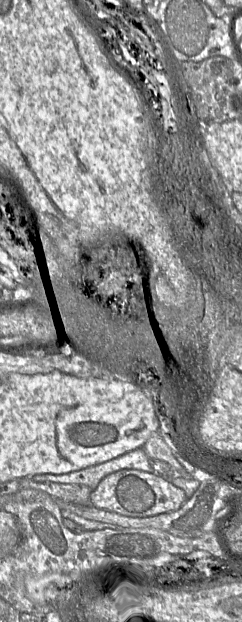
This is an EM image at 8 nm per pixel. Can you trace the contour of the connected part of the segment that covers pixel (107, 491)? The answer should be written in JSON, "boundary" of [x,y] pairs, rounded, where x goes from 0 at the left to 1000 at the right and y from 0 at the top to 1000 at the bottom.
{"boundary":[[[504,754],[430,767],[376,791],[372,810],[397,817],[533,831],[616,831],[740,818],[773,804],[764,791],[653,762]]]}

